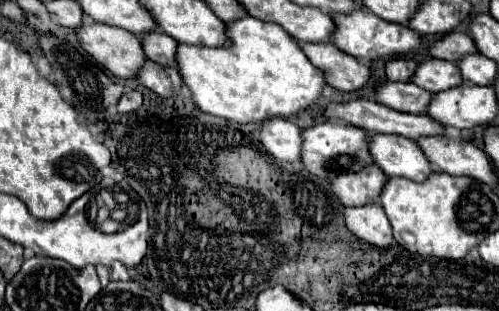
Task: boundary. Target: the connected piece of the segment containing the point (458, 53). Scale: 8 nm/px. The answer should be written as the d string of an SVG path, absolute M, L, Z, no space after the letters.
M452 31L448 35L444 35L440 41L436 41L430 47L430 55L438 57L438 59L446 59L446 61L460 61L466 55L474 55L478 53L478 47L474 45L472 37L460 31Z

